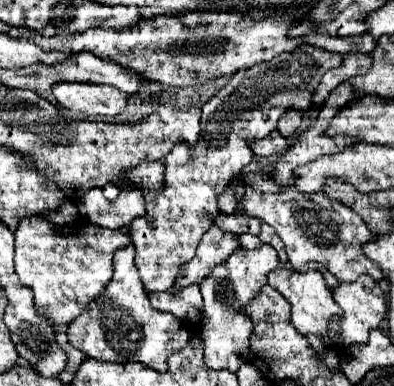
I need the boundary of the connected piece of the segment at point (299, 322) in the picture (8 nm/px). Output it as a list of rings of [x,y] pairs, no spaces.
[[[275,268],[269,272],[269,286],[273,286],[289,304],[291,304],[291,324],[297,328],[297,332],[301,332],[303,336],[309,338],[311,346],[323,354],[325,364],[331,370],[339,370],[339,352],[336,346],[333,346],[327,339],[327,322],[341,314],[341,310],[337,310],[337,304],[331,298],[331,290],[327,288],[323,274],[319,270],[307,270],[307,272],[299,272],[293,268]]]

